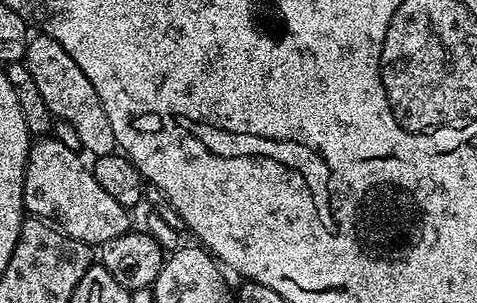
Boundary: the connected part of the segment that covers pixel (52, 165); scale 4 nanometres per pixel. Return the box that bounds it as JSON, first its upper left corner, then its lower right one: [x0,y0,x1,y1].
[24,136,130,248]

